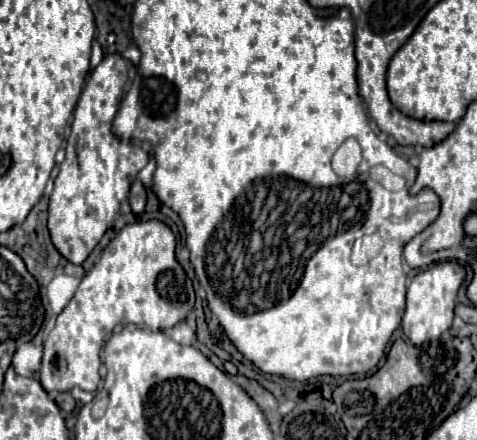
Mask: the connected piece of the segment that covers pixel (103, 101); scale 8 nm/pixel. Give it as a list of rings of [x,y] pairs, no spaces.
[[[114,53],[106,55],[92,71],[74,109],[66,159],[54,179],[54,191],[48,203],[48,229],[56,249],[74,265],[84,263],[100,243],[102,235],[118,215],[120,203],[128,197],[132,181],[150,159],[146,149],[122,141],[112,133],[112,119],[122,101],[128,69],[130,61]]]

